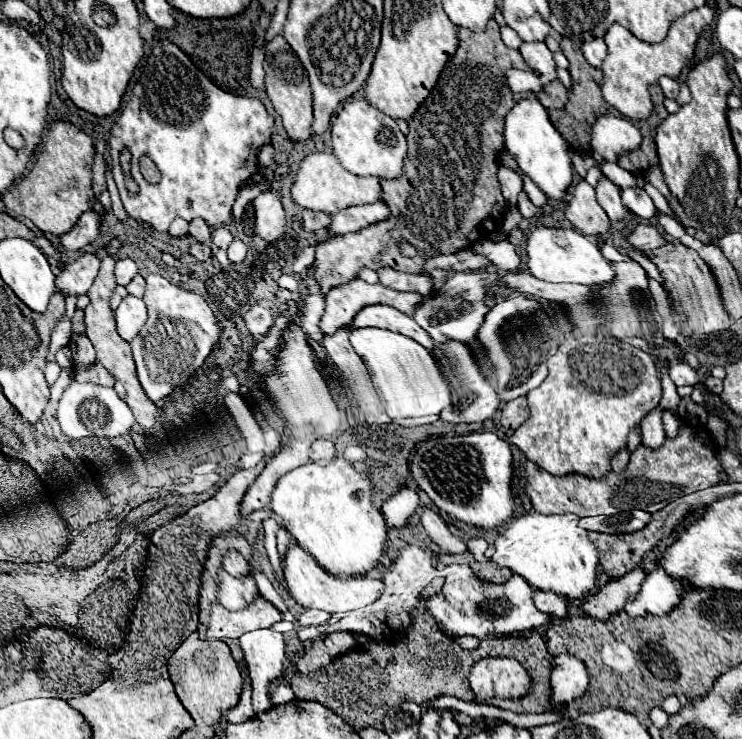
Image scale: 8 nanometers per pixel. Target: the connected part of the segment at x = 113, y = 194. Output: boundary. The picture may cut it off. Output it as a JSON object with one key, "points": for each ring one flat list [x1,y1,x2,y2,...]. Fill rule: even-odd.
{"points":[[107,168,105,173,107,189,109,190,111,201,112,201,112,210,115,216,119,220,124,220,129,217,128,213,126,212,123,204,121,204,121,199,119,197,119,193,113,179,112,172,109,168]]}

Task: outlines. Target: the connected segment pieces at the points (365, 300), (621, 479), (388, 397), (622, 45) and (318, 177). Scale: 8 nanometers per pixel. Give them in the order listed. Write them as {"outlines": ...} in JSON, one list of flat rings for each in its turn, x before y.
{"outlines":[[[355,278,355,280,347,282,347,284,335,286,335,288,331,288,331,290,327,292,327,308,325,308,323,316,321,316,319,330,321,330,323,336,335,334,337,330,349,326,349,324,353,322,353,316,355,316,361,308,365,308,365,306,369,306,369,304,387,304,387,306,393,306,393,308,401,310,401,312,407,314,407,316,413,316,413,314,415,314,415,308,417,308,423,300,427,300,427,296,421,296,421,294,417,294,417,292,399,292,399,290,391,290,391,288,383,286,383,284,367,284,367,282,359,280,359,278]],[[683,426,679,436,667,438,659,450,651,450,640,444,631,454,627,470,623,474,607,472,603,478,587,478,583,474,553,476,541,470,539,466,535,466,533,462,527,462,525,494,531,500,533,508,541,514,573,512,579,518,583,518,583,516,597,516,597,514,611,516,627,508,641,508,641,510,653,508,651,512,657,512,681,496,723,482,721,472,723,468,715,458,707,434,703,430,693,430,689,426]],[[355,328,351,330,349,340,355,352,365,362,373,386,379,398,385,402,385,412,393,420,441,414,451,404,451,390,441,376,437,362,433,360,431,352,415,340,381,328]],[[701,6,701,8,695,8,695,10,687,12,685,16,677,18,671,24,667,38,659,44,643,42,643,40,635,38,621,24,613,24,605,34,605,44,607,44,609,52,607,52,607,58,601,64,603,98,627,118,647,120,647,116,651,114,651,108,653,108,651,96,647,96,647,86,657,84,661,76,677,78,681,74,681,70,687,66,687,62,695,54,695,46,697,46,701,30,709,22,713,22,713,16,715,16,715,10,709,8,709,6]],[[313,152,303,158,295,184,291,188,293,200,309,210,319,210,327,214,337,214,339,210,353,204,373,204,381,200,381,184,377,176,355,176,349,174,339,158,331,152]]]}

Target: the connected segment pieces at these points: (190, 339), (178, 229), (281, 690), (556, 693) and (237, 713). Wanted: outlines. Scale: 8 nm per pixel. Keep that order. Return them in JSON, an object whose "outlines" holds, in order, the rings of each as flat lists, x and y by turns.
{"outlines":[[[149,274,145,282,147,288,143,300,147,304,149,318,141,332,131,340,131,348,139,382,147,396,157,402,171,394,175,386,187,382,187,378,205,362,217,342,219,328,209,304,199,294,187,292,159,274]],[[175,218,175,220,171,222,171,226,169,226,169,234,175,236,175,238,179,238,179,236,185,236,185,234,187,234,187,228,189,228,189,222,187,222,187,220]],[[279,684,277,690,271,694,271,704,279,706,279,704,287,704,293,700,293,690,289,688,289,684]],[[571,654,553,656,551,668,551,704,561,706,583,696,587,690,589,676,581,660]],[[247,684,241,692,239,704,227,712,229,722,247,722,249,718,255,716,253,710,251,710,251,692,253,692,253,688,251,688,251,684]]]}

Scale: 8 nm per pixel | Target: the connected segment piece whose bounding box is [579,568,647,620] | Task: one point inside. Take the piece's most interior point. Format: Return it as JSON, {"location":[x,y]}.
{"location":[602,605]}

